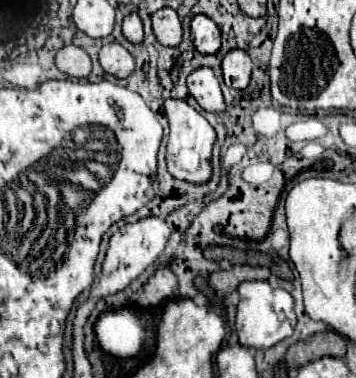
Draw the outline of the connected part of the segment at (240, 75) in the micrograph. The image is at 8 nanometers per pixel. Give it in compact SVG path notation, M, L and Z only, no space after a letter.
M231 49L223 57L223 79L227 87L233 89L245 89L251 79L253 63L249 55L243 49Z

